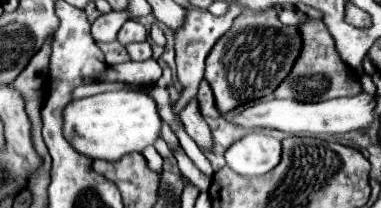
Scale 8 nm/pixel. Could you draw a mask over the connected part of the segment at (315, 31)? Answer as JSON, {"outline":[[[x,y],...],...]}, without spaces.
{"outline":[[[308,17],[308,23],[302,23],[298,31],[304,39],[304,49],[300,51],[292,71],[288,73],[288,79],[284,79],[284,83],[280,83],[280,87],[274,91],[274,97],[276,99],[296,99],[302,103],[314,103],[314,101],[318,103],[318,101],[328,101],[336,97],[358,95],[362,91],[358,73],[338,57],[334,39],[328,33],[322,19]]]}

